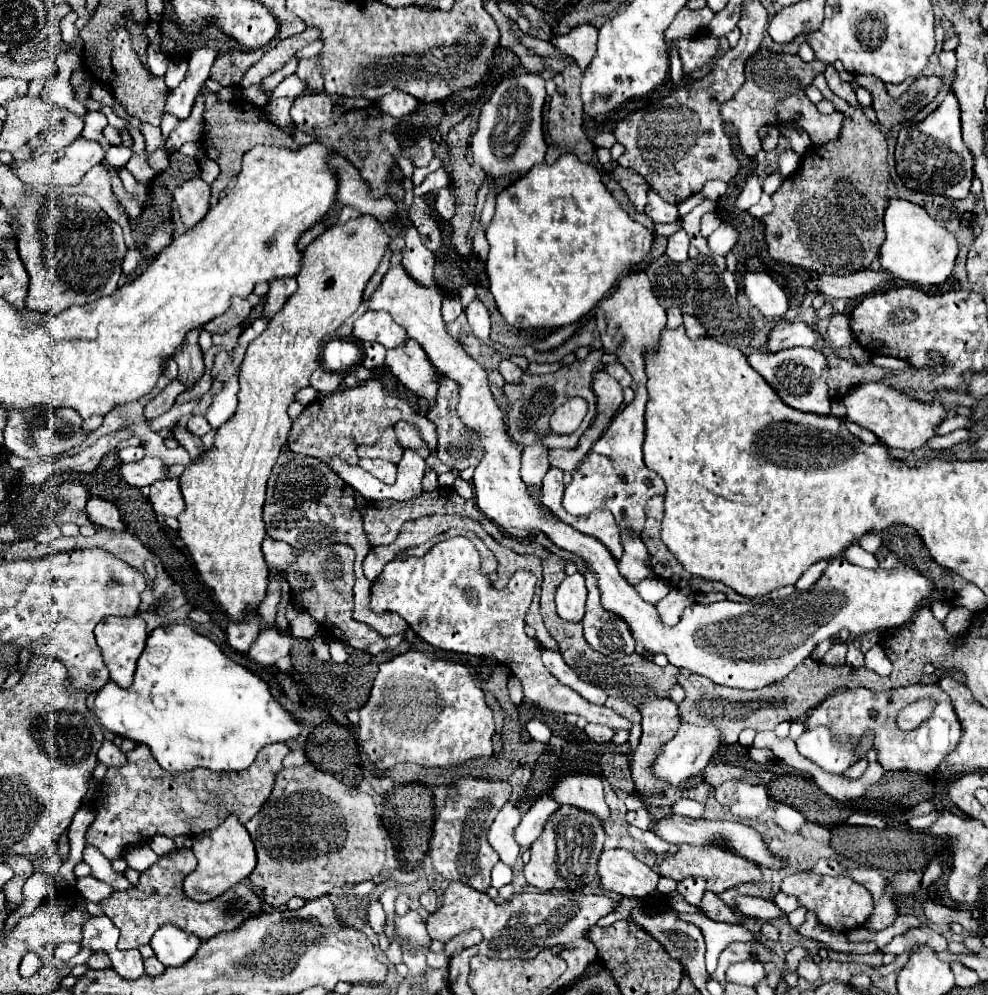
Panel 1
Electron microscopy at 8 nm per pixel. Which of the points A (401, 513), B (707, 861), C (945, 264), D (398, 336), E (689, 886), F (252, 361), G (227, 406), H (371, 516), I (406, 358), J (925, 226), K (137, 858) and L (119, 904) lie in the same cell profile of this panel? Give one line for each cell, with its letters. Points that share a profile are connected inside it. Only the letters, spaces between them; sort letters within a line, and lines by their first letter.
A H
B
C J
D
E
F
G
I
K
L

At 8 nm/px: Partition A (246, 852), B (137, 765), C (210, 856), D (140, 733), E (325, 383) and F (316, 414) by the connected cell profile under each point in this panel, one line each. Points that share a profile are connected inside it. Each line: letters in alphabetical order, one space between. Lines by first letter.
A C
B
D
E
F

